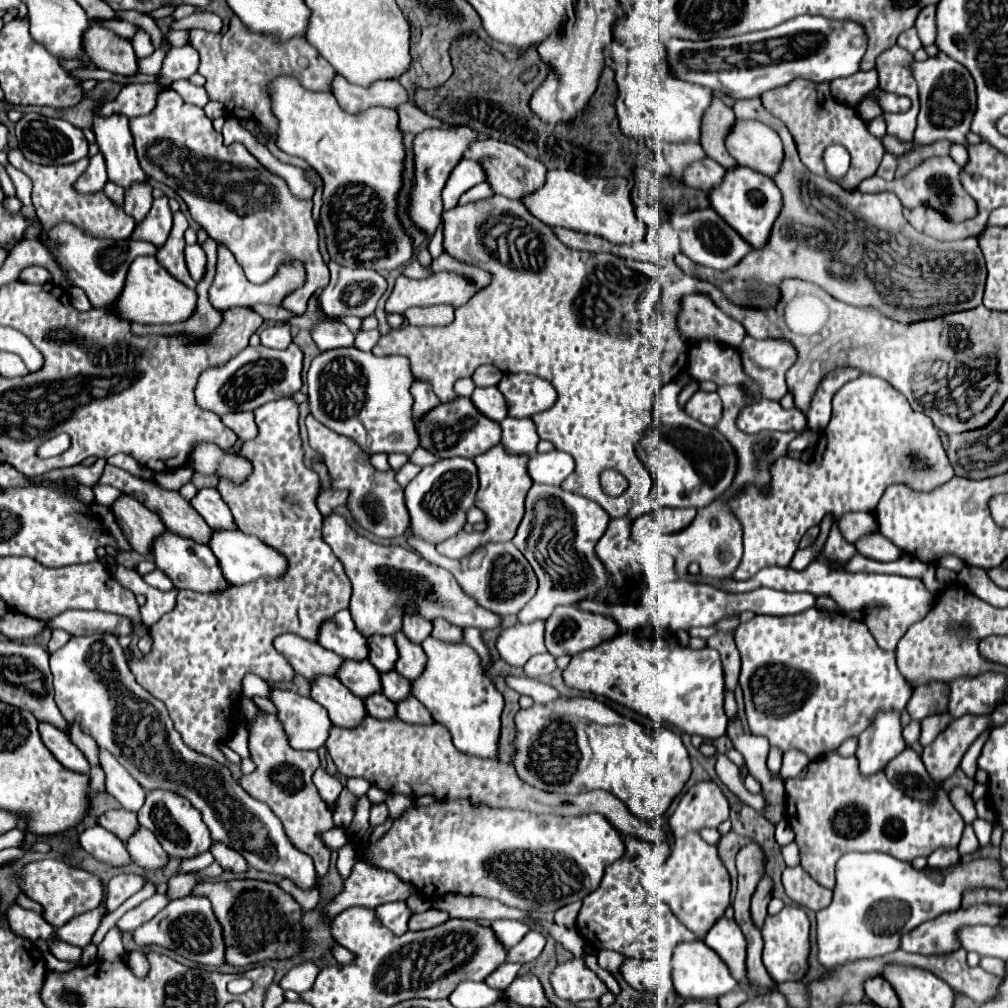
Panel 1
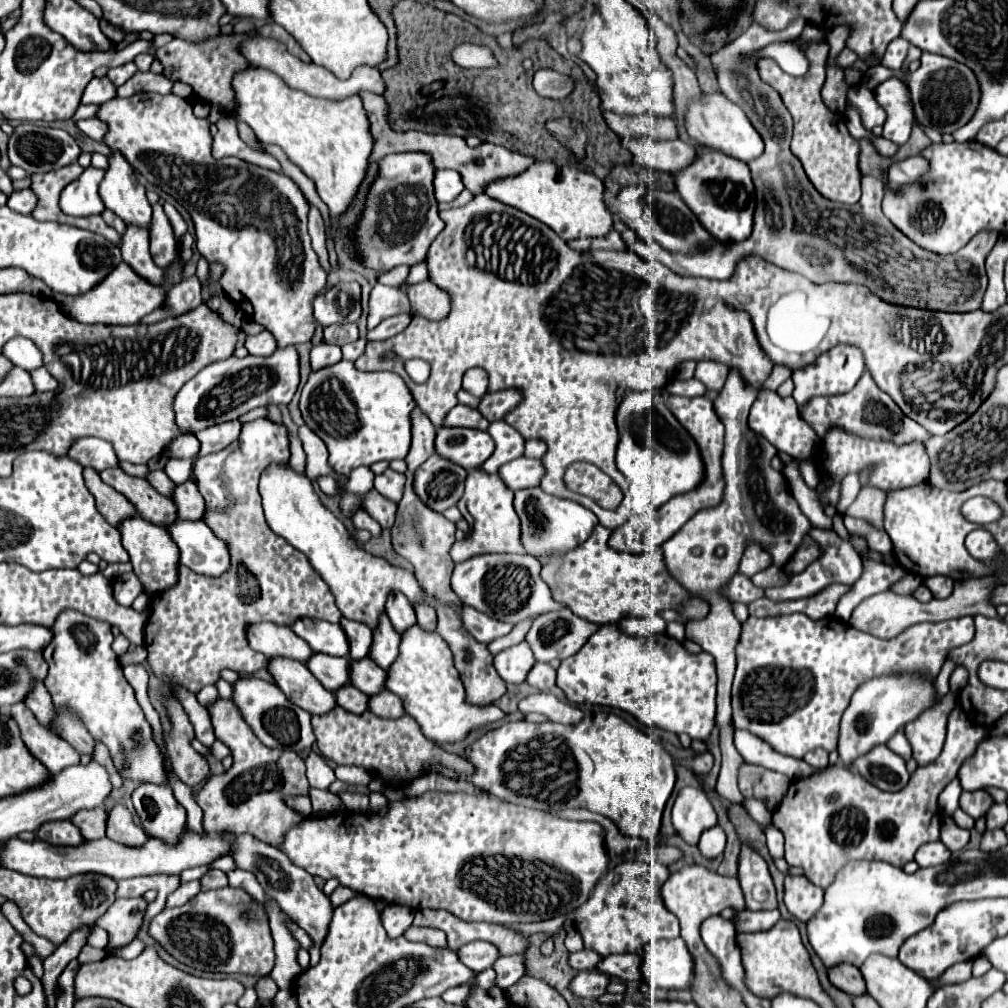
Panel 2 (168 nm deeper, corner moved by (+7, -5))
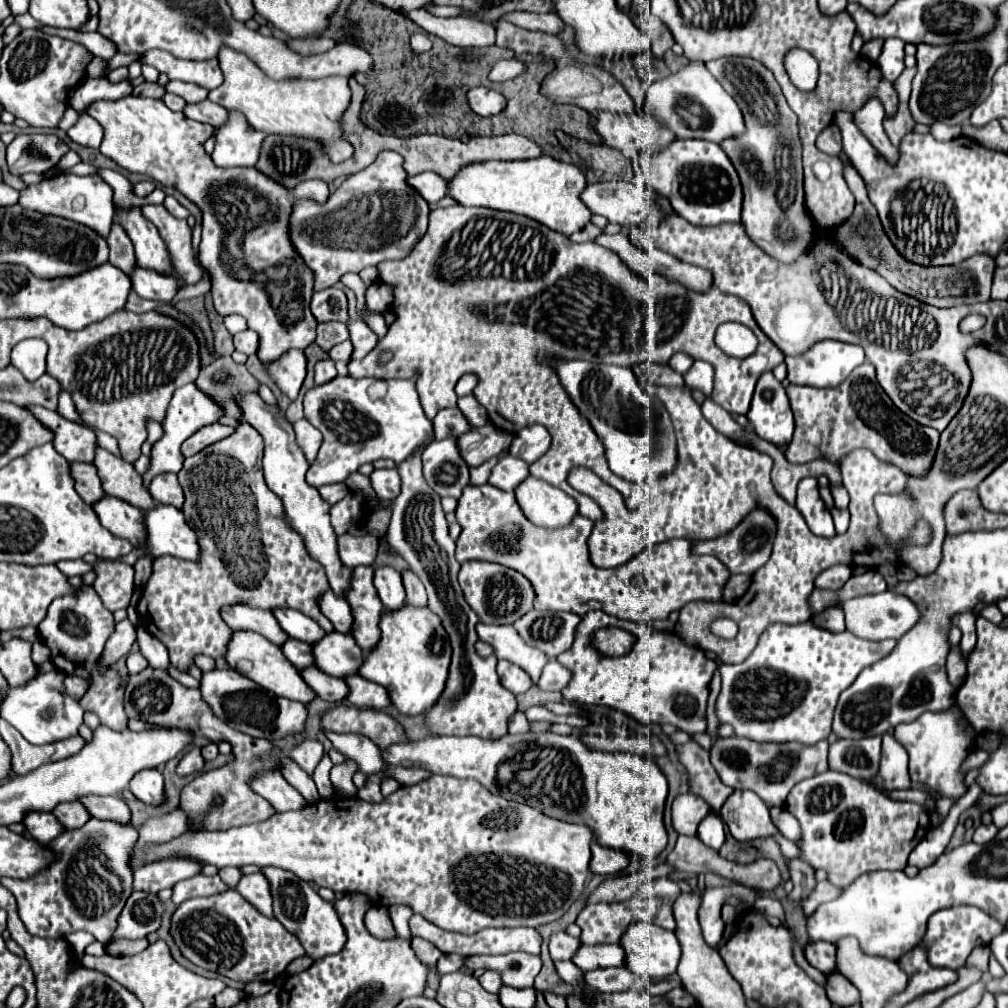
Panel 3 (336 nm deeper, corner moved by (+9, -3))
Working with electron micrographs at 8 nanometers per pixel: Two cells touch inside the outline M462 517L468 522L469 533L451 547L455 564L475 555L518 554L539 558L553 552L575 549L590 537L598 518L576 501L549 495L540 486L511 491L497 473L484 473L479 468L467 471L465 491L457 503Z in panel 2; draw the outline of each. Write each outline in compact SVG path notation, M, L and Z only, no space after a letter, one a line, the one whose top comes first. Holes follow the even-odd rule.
M479 468L467 471L465 491L457 503L462 517L468 522L469 533L451 547L451 559L455 564L467 561L475 555L518 554L529 556L521 540L521 521L513 505L514 492L506 487L497 473L484 473Z
M540 486L514 492L513 505L521 521L521 540L529 556L539 558L553 552L565 553L575 549L590 537L598 518L576 501L549 495Z

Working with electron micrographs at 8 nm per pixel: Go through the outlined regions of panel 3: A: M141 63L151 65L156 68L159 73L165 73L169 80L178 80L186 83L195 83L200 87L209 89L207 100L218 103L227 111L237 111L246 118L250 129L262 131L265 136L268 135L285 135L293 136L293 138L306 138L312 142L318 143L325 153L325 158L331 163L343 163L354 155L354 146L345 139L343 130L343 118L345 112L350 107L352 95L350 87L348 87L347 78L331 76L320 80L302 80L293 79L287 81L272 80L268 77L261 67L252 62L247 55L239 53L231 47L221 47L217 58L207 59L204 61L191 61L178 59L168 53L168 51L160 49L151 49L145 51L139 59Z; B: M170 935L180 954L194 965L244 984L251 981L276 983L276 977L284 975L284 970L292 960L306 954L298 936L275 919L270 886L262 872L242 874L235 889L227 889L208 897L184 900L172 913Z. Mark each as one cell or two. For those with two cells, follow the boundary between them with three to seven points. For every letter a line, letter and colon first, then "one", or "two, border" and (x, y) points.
A: two, border (217, 57), (222, 74), (222, 82), (210, 90)
B: two, border (234, 890), (262, 914), (274, 918)

